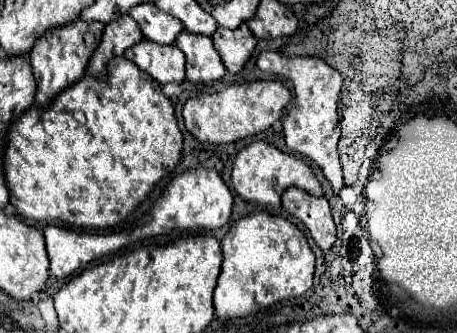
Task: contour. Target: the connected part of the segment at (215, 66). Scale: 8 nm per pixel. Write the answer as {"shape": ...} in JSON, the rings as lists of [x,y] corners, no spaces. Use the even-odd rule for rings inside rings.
{"shape":[[[182,31],[174,43],[186,55],[186,79],[192,83],[208,83],[222,79],[226,69],[212,45],[212,37],[208,35],[192,35],[190,31]]]}

